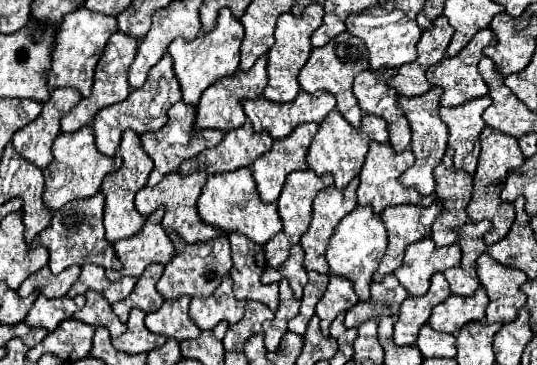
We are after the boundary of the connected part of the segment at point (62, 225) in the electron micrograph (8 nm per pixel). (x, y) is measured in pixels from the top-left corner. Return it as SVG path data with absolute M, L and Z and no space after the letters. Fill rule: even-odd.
M98 192L94 198L86 198L86 202L72 202L70 206L62 206L52 214L50 226L28 246L44 246L50 252L50 270L52 274L62 272L72 264L98 264L102 268L120 270L120 262L116 260L114 246L104 238L104 224L102 224L102 210L104 210L104 196Z

